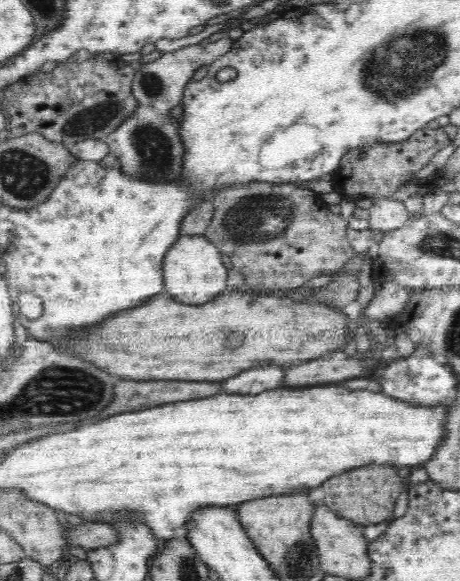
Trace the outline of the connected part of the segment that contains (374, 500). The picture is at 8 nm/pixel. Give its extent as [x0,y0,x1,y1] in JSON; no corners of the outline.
[322,465,403,527]

